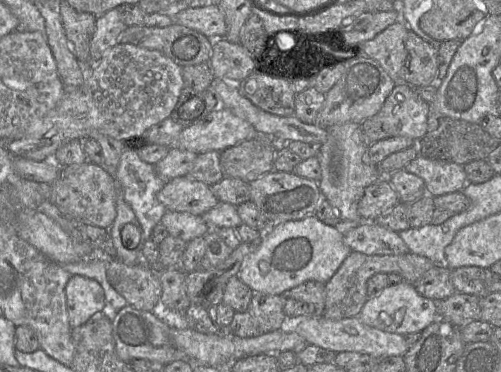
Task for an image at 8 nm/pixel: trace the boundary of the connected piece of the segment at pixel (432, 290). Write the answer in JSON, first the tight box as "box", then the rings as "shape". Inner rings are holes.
{"box":[411,266,456,302],"shape":[[[433,266],[420,279],[411,284],[422,296],[440,302],[456,292],[450,280],[451,272],[452,270],[448,267]]]}

